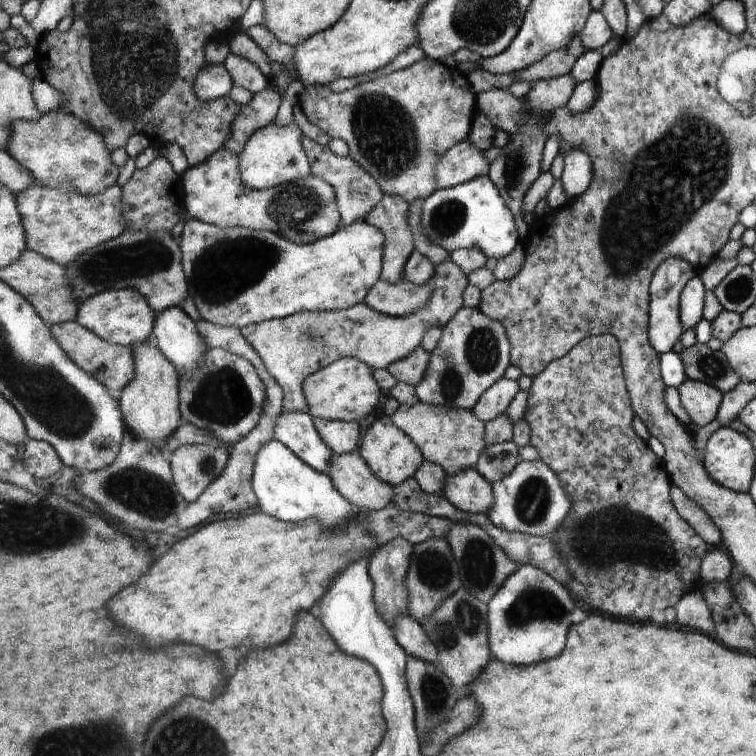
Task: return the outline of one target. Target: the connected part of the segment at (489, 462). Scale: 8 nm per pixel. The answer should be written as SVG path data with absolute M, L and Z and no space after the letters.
M513 440L492 444L490 450L486 450L486 458L478 462L478 473L488 482L496 482L512 472L520 460L518 446Z

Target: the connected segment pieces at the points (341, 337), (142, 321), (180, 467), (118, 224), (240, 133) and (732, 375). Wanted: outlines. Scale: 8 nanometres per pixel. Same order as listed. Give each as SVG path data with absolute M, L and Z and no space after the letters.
M450 259L435 268L432 284L434 292L428 306L410 316L380 314L362 302L344 310L294 313L289 317L242 327L240 332L250 346L257 350L262 362L265 362L266 370L284 388L286 414L308 413L309 402L306 402L302 388L306 378L317 370L324 369L342 357L362 359L370 370L386 369L386 366L413 354L430 326L443 328L444 324L448 325L453 320L458 310L462 309L464 288L468 286L469 279L460 270L460 266L456 266Z
M133 288L106 290L90 296L79 306L75 319L97 334L102 340L119 344L120 346L138 346L150 338L154 329L156 313L150 308L145 295Z
M210 444L180 446L168 456L173 481L186 502L194 502L229 464L229 449Z
M39 183L18 193L18 208L26 226L26 248L66 267L82 252L104 242L114 241L126 231L121 186L110 188L94 196L69 193L42 186Z
M267 84L263 91L253 94L252 100L242 104L240 114L234 118L224 148L234 154L240 154L254 132L274 122L280 103L281 94L274 84Z
M704 343L677 349L688 379L696 379L717 387L723 395L732 392L740 382L740 376L732 370L722 351L712 351Z

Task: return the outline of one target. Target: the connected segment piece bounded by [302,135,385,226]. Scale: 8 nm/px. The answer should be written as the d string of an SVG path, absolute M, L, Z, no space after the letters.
M302 135L302 144L304 144L305 153L309 157L310 172L313 176L322 178L334 188L337 196L338 210L341 212L342 225L350 226L356 220L367 220L366 216L383 204L385 198L381 186L374 180L373 175L369 173L357 160L352 156L339 157L334 155L328 145L322 145L318 142Z

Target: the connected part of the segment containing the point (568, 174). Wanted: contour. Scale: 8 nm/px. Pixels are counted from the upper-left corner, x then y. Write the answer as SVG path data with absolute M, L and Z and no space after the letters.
M572 148L564 152L564 169L560 178L560 184L566 192L569 201L583 194L592 182L592 160L586 152Z

